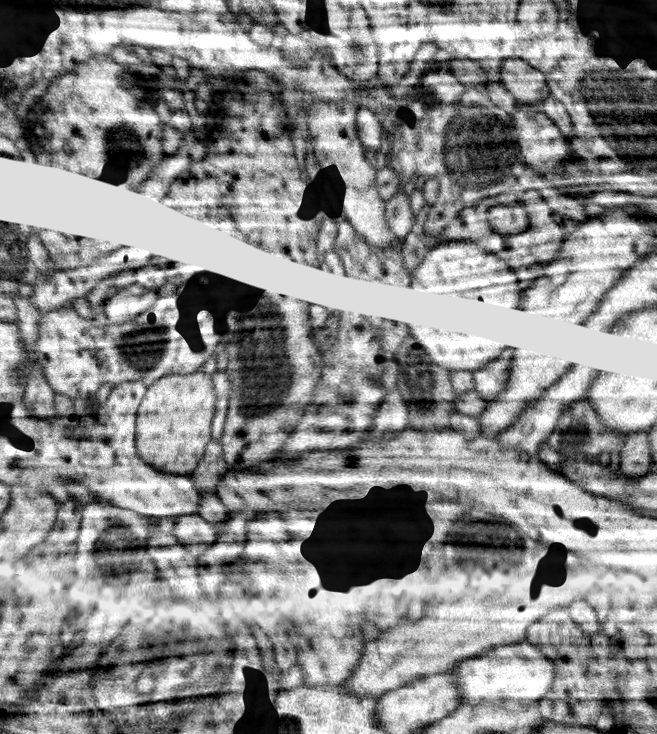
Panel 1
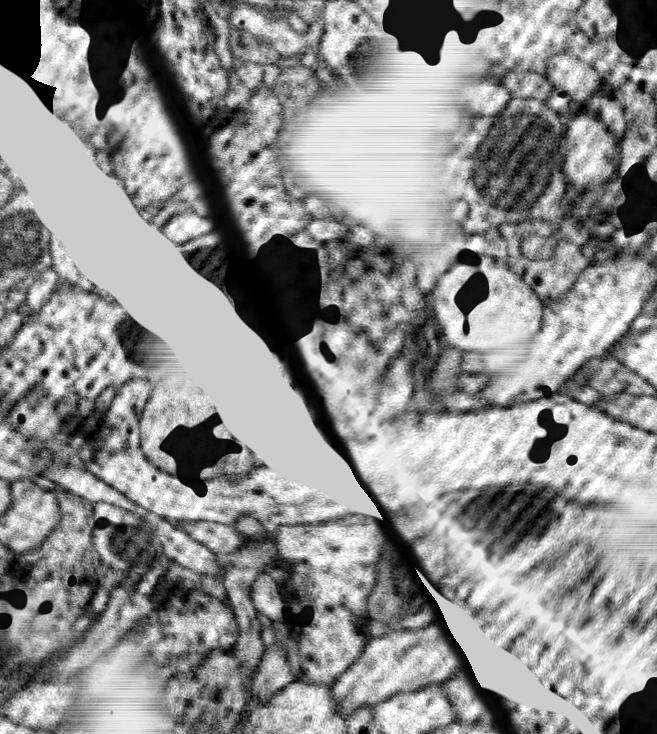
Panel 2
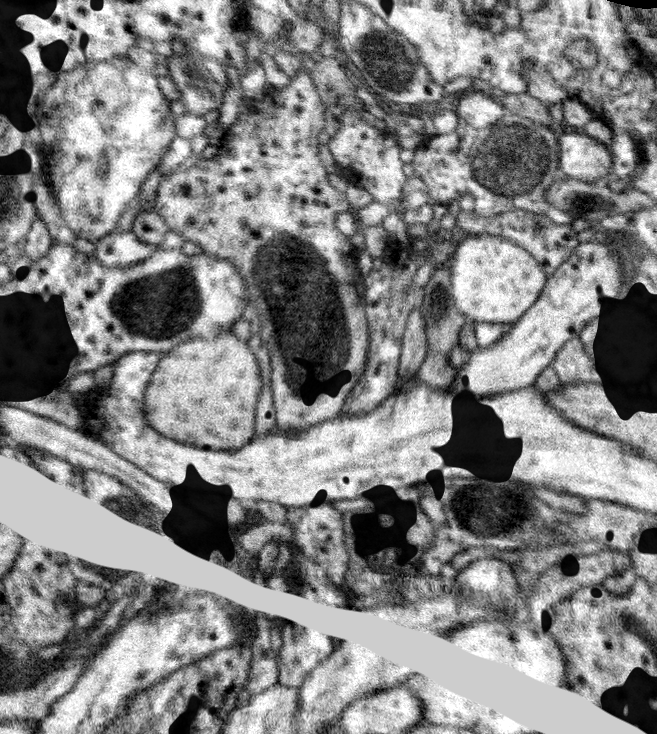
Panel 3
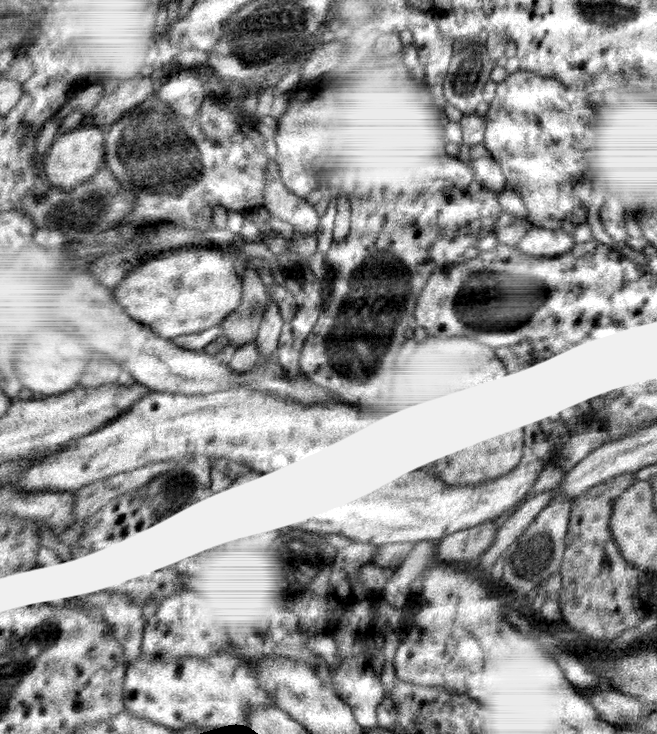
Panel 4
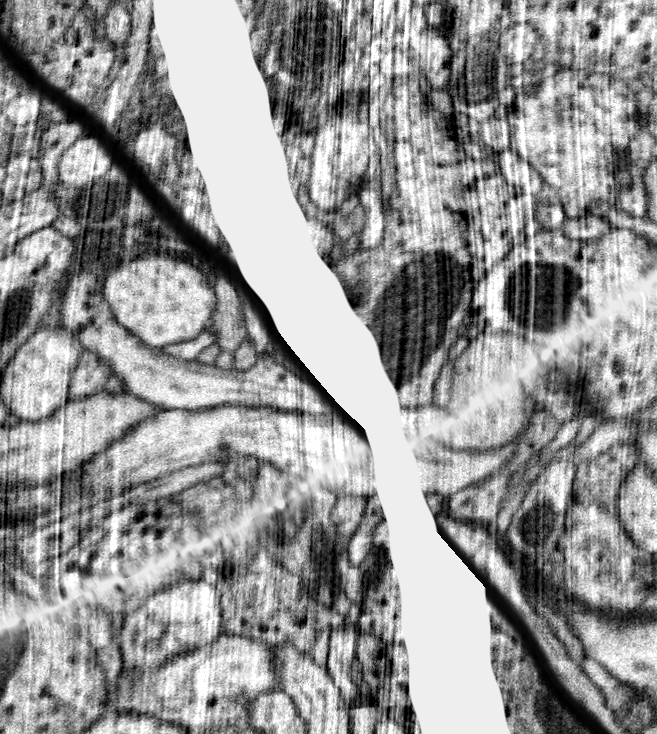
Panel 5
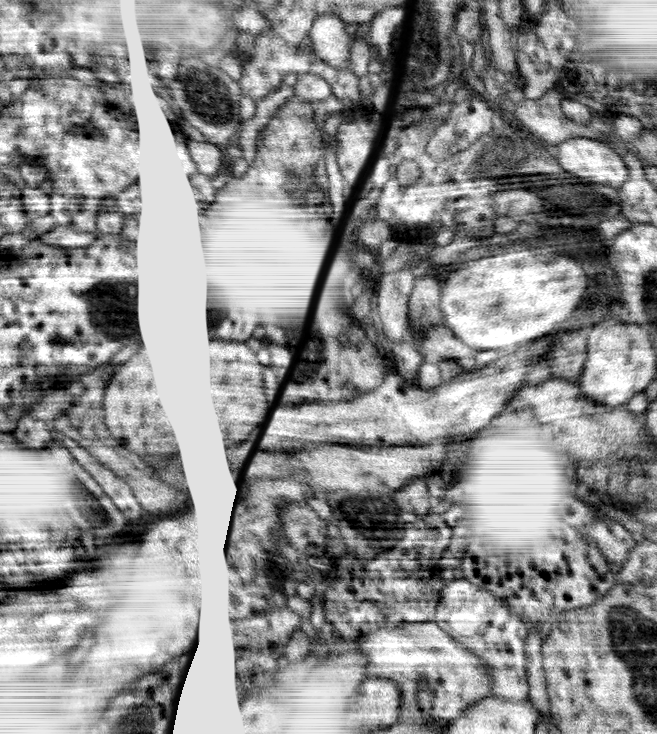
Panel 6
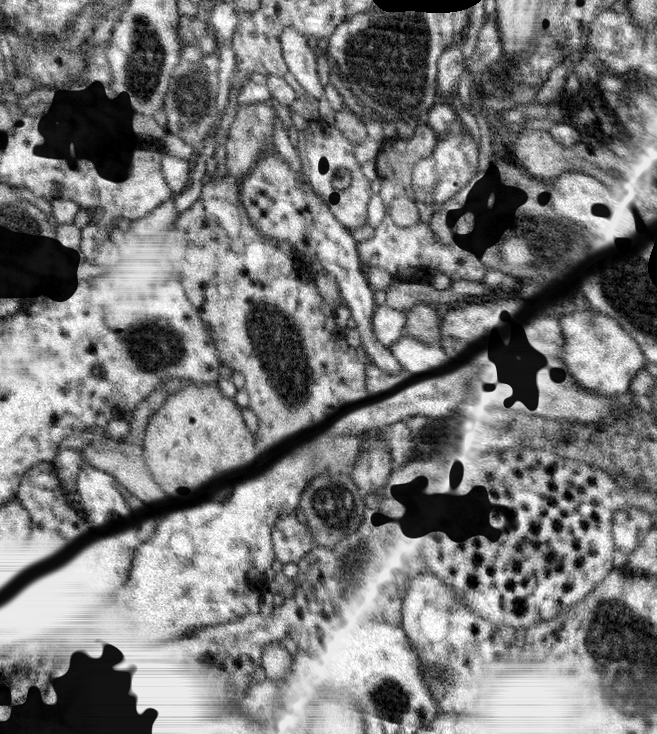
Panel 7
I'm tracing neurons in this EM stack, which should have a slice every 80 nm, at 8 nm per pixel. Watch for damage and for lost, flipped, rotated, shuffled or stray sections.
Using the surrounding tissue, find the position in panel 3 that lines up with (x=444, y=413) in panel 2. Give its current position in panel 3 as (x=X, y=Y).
(x=441, y=391)

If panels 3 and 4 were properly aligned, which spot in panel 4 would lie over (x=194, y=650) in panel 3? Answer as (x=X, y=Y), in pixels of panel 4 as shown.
(x=453, y=683)

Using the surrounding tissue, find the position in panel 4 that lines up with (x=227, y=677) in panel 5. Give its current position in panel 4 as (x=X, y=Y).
(x=237, y=695)

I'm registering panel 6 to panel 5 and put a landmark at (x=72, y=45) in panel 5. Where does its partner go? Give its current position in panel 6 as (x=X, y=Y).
(x=557, y=15)

